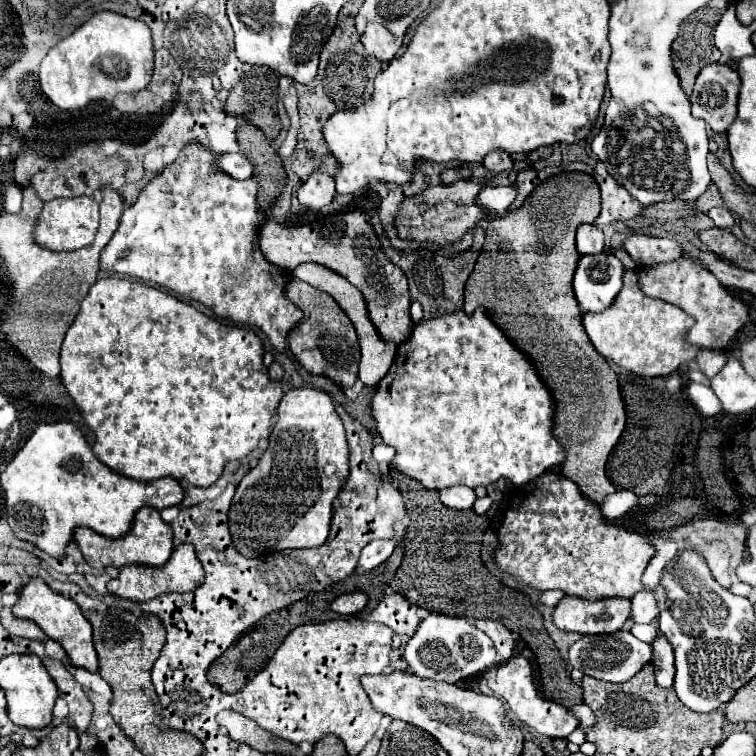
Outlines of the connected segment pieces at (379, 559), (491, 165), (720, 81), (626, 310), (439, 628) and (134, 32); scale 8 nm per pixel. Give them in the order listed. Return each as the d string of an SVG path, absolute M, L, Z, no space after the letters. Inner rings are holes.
M375 539L369 545L363 547L361 557L359 557L359 567L363 571L371 571L377 565L381 565L383 561L387 561L391 557L395 549L395 541L393 539Z
M493 151L485 157L483 167L489 169L491 173L503 173L513 169L513 161L511 161L511 155L505 155L503 151Z
M709 63L697 75L691 105L693 117L707 121L715 133L725 133L737 119L739 75L725 63Z
M635 269L625 271L625 285L613 301L613 307L597 315L583 315L583 325L591 343L605 359L643 377L671 375L683 363L689 365L697 353L697 345L687 341L687 333L695 325L695 319L677 305L647 297L639 287Z
M431 613L427 619L423 619L419 623L417 633L405 647L405 659L415 675L447 683L457 683L459 679L495 667L497 665L495 657L497 651L493 647L493 641L483 631L479 631L467 619L449 617L441 613Z
M101 11L45 55L39 69L39 83L47 101L57 109L71 111L91 101L111 101L119 93L135 95L149 85L151 73L153 41L149 27L143 21Z

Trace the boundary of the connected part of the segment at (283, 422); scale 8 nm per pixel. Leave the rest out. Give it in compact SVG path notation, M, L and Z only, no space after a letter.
M299 387L299 389L289 389L277 409L277 423L273 425L273 431L269 435L269 447L265 449L263 457L259 459L257 467L253 467L237 485L231 509L229 509L229 531L231 531L231 539L235 543L235 547L239 549L241 555L245 557L263 557L269 555L273 551L285 551L285 549L303 549L303 547L319 547L327 541L329 535L329 525L331 525L331 517L333 517L333 499L339 495L339 491L343 489L345 481L349 475L349 451L347 451L347 439L345 439L345 429L343 423L339 419L339 415L333 409L331 397L323 391L315 391L311 387Z

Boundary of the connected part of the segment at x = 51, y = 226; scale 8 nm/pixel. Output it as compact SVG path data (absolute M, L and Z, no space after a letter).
M93 197L53 199L47 201L41 219L35 225L35 239L41 247L51 251L75 251L89 245L99 227L99 203Z

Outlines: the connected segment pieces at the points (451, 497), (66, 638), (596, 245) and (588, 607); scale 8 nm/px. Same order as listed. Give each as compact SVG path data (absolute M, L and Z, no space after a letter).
M449 487L445 491L439 491L441 493L441 503L449 509L457 509L457 511L465 511L465 509L471 509L477 495L473 489L469 487Z
M33 577L33 579L29 579L27 585L23 585L19 589L19 601L13 605L13 615L35 621L47 637L61 643L61 647L65 649L65 653L71 659L71 665L97 673L99 663L97 663L97 653L95 653L93 641L91 641L91 625L83 617L79 605L73 599L49 589L41 577Z
M581 225L577 229L577 251L579 253L601 253L605 247L605 235L595 225Z
M567 595L557 603L553 623L563 631L577 631L583 635L613 633L623 627L629 613L631 613L629 599L589 601Z

